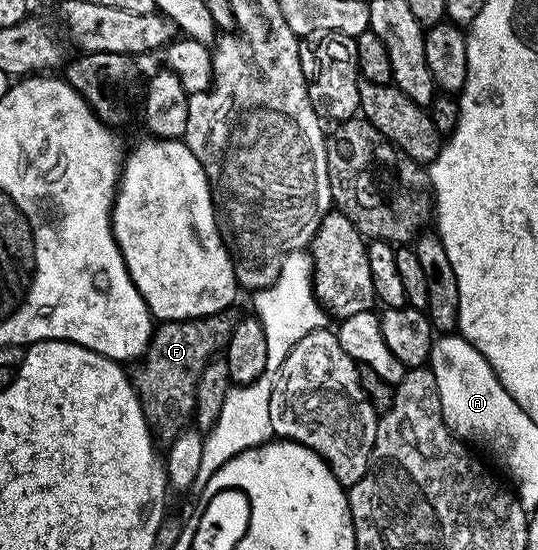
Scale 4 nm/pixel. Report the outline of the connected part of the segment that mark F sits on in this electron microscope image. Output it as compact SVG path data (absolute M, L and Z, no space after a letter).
M224 311L201 320L166 320L154 331L145 359L136 365L137 373L134 371L131 379L149 431L158 441L173 441L190 423L197 407L195 390L199 378L207 362L224 349L233 333L235 320L229 315Z

